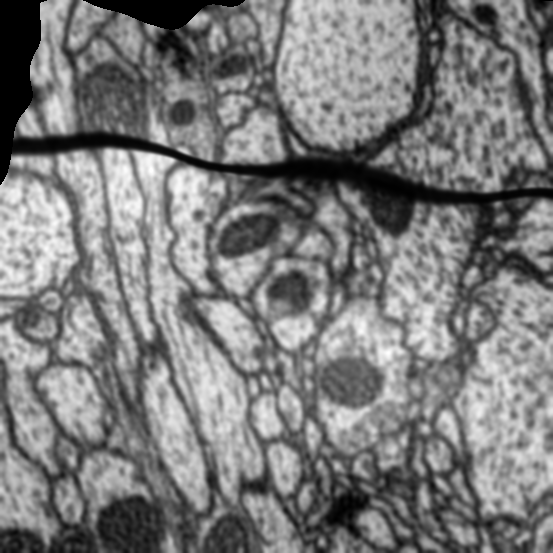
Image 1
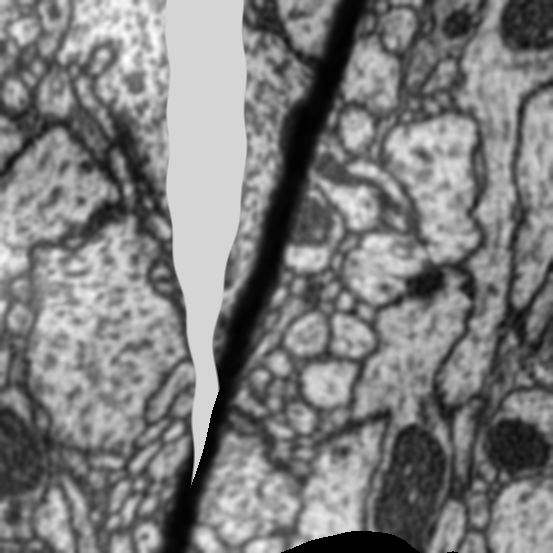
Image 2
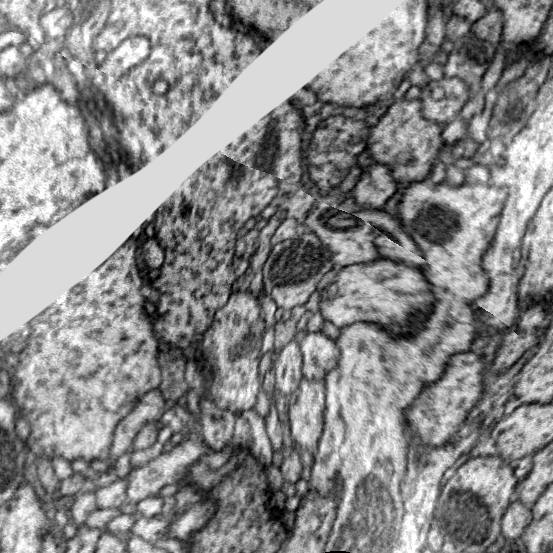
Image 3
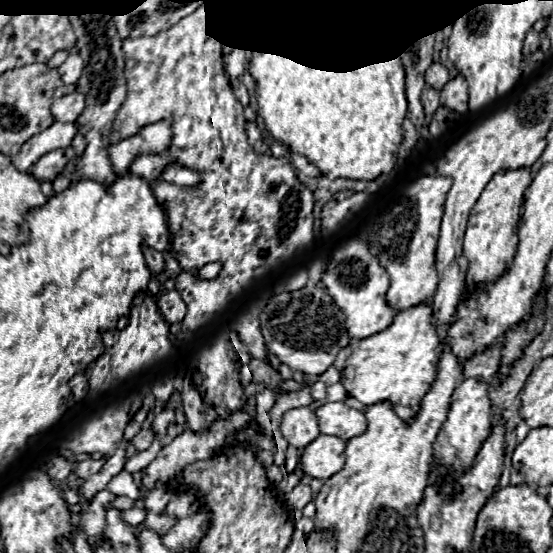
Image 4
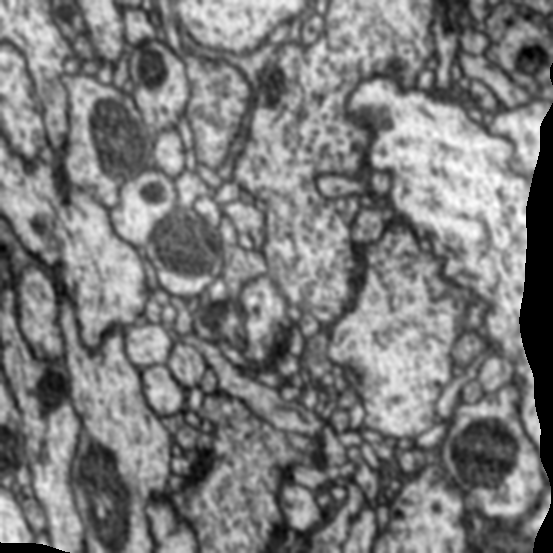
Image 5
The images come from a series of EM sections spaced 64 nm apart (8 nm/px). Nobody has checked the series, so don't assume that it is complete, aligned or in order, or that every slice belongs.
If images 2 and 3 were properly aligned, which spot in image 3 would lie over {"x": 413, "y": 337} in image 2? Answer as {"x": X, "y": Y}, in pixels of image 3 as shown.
{"x": 373, "y": 355}

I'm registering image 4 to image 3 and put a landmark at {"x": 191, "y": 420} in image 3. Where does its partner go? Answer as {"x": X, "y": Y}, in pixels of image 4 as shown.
{"x": 181, "y": 417}

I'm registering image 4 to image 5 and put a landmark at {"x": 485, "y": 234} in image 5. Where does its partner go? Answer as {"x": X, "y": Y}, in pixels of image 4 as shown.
{"x": 74, "y": 316}

